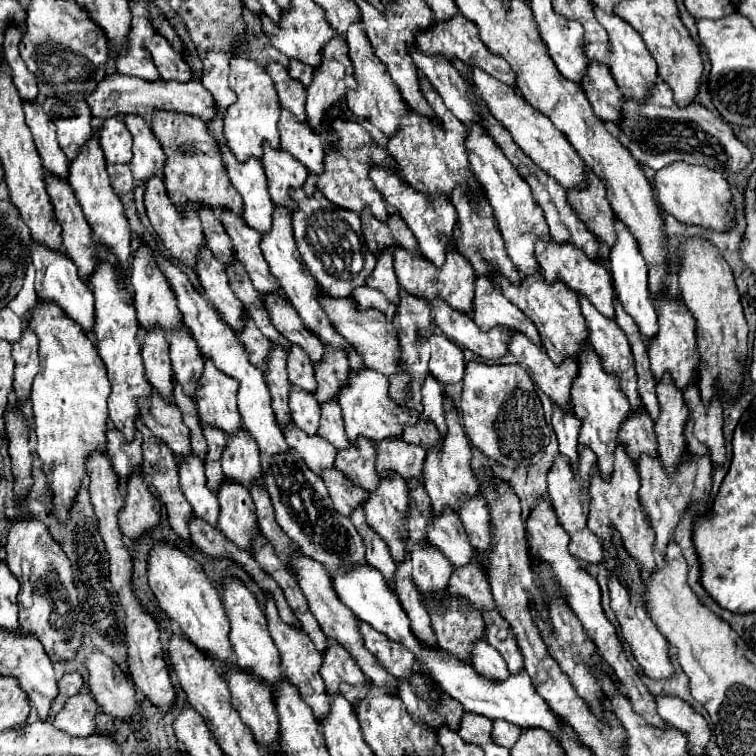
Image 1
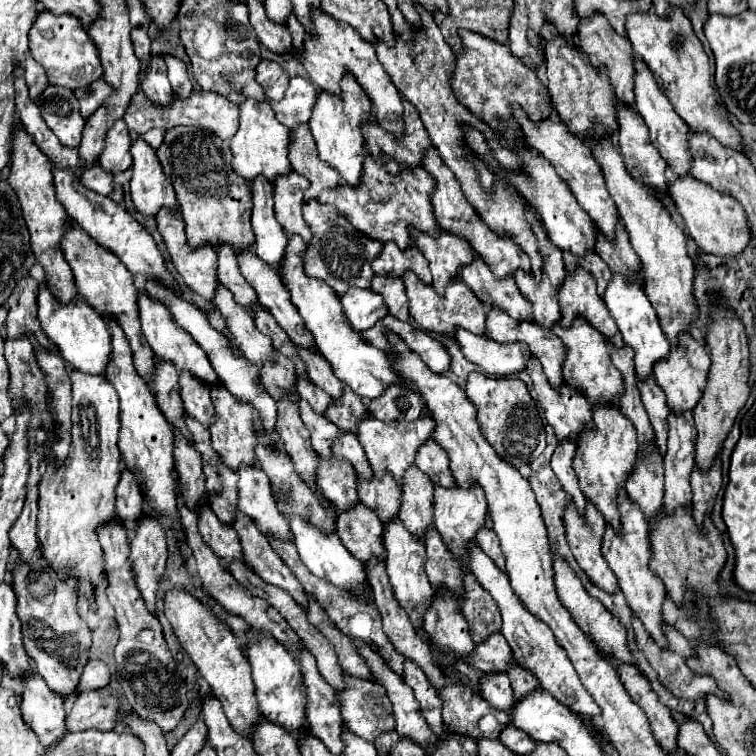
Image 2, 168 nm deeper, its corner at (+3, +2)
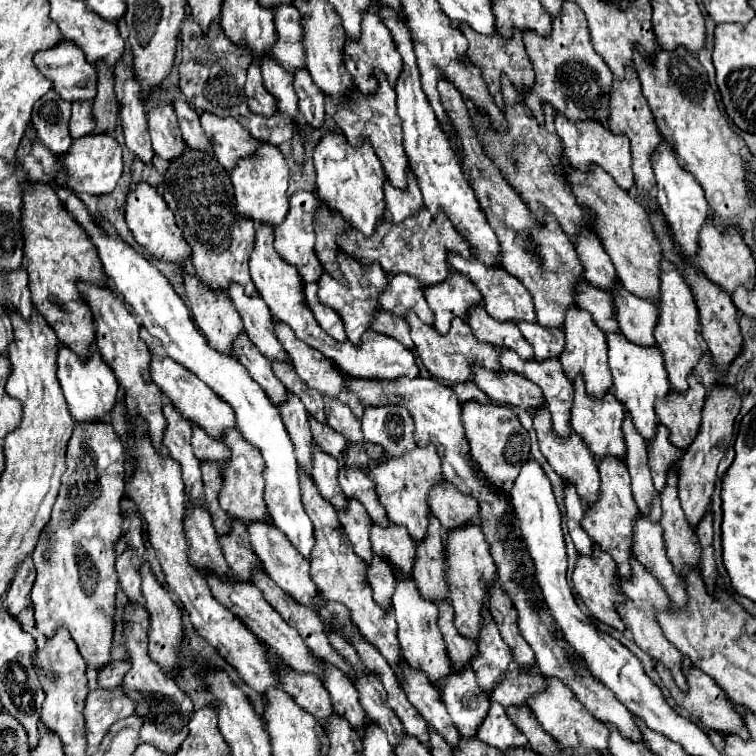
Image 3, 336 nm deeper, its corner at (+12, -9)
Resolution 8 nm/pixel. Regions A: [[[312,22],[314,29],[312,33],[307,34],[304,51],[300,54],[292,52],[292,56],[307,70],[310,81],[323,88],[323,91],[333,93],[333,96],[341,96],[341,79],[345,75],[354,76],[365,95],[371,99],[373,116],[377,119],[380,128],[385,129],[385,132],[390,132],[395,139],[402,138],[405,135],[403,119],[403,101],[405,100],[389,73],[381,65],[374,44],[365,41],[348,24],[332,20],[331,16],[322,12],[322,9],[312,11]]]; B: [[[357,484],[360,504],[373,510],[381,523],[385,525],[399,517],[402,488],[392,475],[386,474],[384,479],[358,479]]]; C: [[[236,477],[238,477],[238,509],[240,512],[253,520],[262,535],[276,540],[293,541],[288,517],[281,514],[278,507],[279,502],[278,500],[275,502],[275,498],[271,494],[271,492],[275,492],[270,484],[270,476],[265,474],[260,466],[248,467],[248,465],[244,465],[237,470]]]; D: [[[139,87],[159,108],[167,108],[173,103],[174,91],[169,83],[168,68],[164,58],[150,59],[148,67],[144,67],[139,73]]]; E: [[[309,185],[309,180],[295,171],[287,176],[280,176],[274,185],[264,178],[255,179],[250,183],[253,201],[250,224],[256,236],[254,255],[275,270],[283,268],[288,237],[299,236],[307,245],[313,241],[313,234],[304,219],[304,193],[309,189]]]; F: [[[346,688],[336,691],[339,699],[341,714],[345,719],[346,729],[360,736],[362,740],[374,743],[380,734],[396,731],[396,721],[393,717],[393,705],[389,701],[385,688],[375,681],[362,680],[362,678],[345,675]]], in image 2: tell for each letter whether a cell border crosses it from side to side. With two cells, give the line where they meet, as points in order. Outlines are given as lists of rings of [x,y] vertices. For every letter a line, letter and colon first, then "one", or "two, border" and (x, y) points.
A: one
B: one
C: one
D: one
E: two, border (274, 185), (274, 216), (287, 237)
F: one

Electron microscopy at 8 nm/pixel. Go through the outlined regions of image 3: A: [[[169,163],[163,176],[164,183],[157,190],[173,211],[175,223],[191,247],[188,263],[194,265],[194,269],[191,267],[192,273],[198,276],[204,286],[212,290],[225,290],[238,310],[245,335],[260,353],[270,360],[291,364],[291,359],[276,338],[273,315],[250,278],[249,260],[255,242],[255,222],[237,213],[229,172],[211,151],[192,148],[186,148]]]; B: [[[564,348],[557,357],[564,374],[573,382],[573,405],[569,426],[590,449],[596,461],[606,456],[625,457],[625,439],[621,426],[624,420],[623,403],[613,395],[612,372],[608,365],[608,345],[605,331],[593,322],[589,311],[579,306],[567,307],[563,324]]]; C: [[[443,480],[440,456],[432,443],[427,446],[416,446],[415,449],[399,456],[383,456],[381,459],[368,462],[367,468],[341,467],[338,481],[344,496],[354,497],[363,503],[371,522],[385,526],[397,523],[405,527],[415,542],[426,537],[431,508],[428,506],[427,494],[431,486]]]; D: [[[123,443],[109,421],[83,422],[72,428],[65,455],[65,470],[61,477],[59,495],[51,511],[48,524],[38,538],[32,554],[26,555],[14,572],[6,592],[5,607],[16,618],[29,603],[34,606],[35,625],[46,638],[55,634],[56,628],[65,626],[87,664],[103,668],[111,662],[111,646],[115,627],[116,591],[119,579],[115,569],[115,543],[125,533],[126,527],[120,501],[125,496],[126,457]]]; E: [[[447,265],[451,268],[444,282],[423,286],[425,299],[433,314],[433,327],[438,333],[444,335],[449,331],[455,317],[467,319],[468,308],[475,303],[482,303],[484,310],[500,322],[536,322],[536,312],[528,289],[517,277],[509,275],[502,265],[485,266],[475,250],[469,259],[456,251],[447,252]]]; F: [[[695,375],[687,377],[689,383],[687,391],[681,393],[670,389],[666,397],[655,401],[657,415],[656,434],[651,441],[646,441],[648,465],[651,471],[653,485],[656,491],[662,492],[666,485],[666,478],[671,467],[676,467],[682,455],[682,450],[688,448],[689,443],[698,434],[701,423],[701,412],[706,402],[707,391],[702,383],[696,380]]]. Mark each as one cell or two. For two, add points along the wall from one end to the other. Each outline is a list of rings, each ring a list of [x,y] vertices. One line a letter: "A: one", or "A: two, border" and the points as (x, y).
A: two, border (226, 290), (232, 282), (235, 282), (248, 294), (256, 292)
B: two, border (572, 381), (580, 374), (586, 391), (593, 397), (598, 397), (611, 391)
C: two, border (366, 469), (374, 484), (376, 498), (384, 509), (389, 522)
D: two, border (31, 554), (35, 576), (30, 589), (30, 602)
E: two, border (450, 268), (468, 277), (479, 290), (482, 302)
F: two, border (657, 422), (661, 422), (665, 426), (669, 440), (681, 450)

